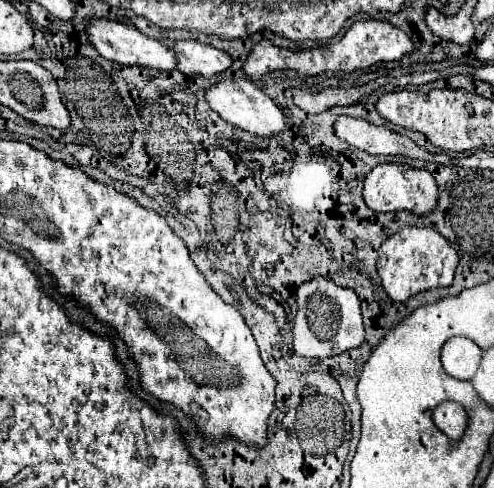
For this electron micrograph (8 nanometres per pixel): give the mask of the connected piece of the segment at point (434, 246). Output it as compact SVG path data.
M406 226L396 234L392 234L380 246L376 262L382 286L394 302L406 302L410 296L430 288L450 286L456 266L458 266L458 254L450 246L450 242L446 242L446 238L442 238L436 230L418 226Z

